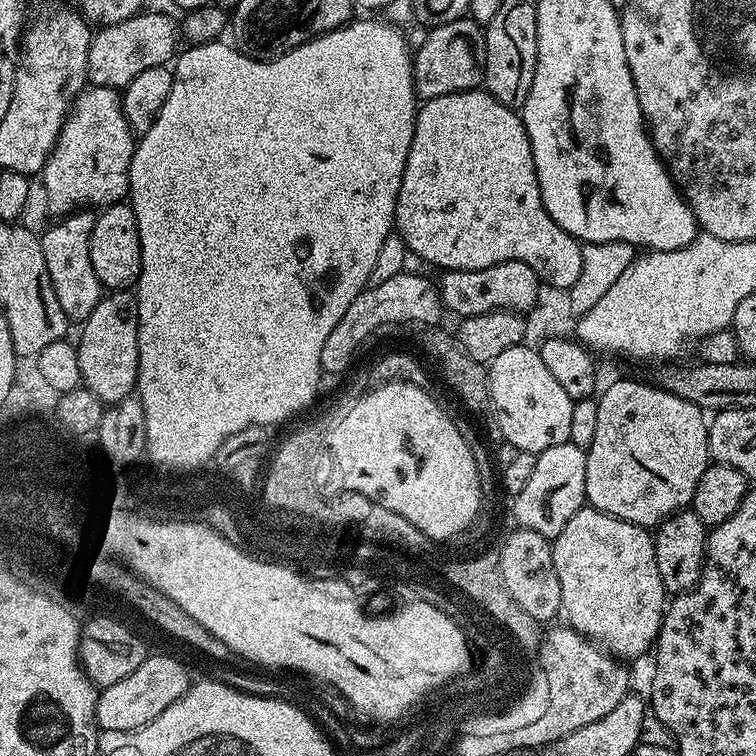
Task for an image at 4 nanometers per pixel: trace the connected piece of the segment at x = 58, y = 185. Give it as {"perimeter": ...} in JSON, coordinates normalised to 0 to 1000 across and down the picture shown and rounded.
{"perimeter":[[[112,115],[101,130],[94,148],[85,157],[82,172],[74,184],[71,198],[58,216],[58,259],[65,265],[63,275],[69,283],[89,283],[102,278],[132,278],[146,270],[157,270],[169,258],[172,214],[180,197],[181,181],[167,161],[161,146],[161,127],[152,116]]]}

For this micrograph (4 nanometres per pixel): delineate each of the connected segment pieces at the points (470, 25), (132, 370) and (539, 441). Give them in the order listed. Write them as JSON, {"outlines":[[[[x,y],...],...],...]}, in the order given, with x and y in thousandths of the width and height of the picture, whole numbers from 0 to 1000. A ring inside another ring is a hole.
{"outlines":[[[[623,22],[575,33],[546,73],[545,102],[554,134],[573,132],[595,123],[623,120],[639,104],[642,56],[639,36]]],[[[148,384],[134,392],[130,405],[108,425],[101,455],[103,489],[110,512],[138,530],[139,536],[176,522],[183,500],[183,405],[169,384]]],[[[697,454],[675,458],[675,463],[664,463],[659,474],[644,483],[647,526],[649,529],[649,549],[656,549],[656,561],[667,575],[667,582],[685,598],[708,598],[710,601],[728,595],[728,590],[749,587],[754,583],[754,548],[759,530],[743,509],[728,495],[722,479],[717,479],[713,464],[708,459],[698,460]]]]}

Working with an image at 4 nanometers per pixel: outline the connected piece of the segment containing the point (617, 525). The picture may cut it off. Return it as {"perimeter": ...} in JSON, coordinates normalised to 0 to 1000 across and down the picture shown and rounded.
{"perimeter":[[[774,669],[749,690],[729,721],[738,775],[743,775],[743,810],[751,813],[757,832],[821,874],[841,873],[856,862],[858,866],[873,840],[881,803],[876,759],[870,759],[870,738],[865,738],[864,705]]]}

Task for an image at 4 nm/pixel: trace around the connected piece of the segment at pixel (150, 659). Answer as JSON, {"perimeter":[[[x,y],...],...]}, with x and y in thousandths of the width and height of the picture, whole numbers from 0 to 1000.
{"perimeter":[[[192,866],[188,881],[177,892],[167,892],[161,902],[136,911],[127,923],[127,962],[134,970],[165,968],[173,971],[193,962],[200,952],[209,950],[235,923],[241,923],[251,909],[249,889],[238,873],[228,868]]]}

